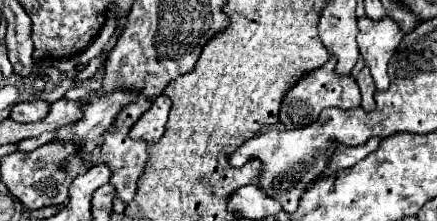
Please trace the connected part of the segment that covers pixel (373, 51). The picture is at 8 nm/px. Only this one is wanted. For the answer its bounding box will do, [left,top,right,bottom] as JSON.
[357,16,403,90]

